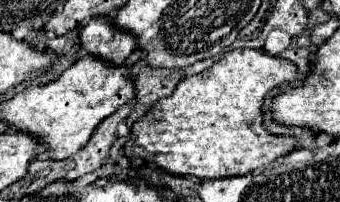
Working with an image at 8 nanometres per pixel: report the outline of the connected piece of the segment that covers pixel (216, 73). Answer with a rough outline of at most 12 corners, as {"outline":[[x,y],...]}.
{"outline":[[232,49],[132,125],[124,157],[224,179],[296,147],[262,103],[296,65]]}

